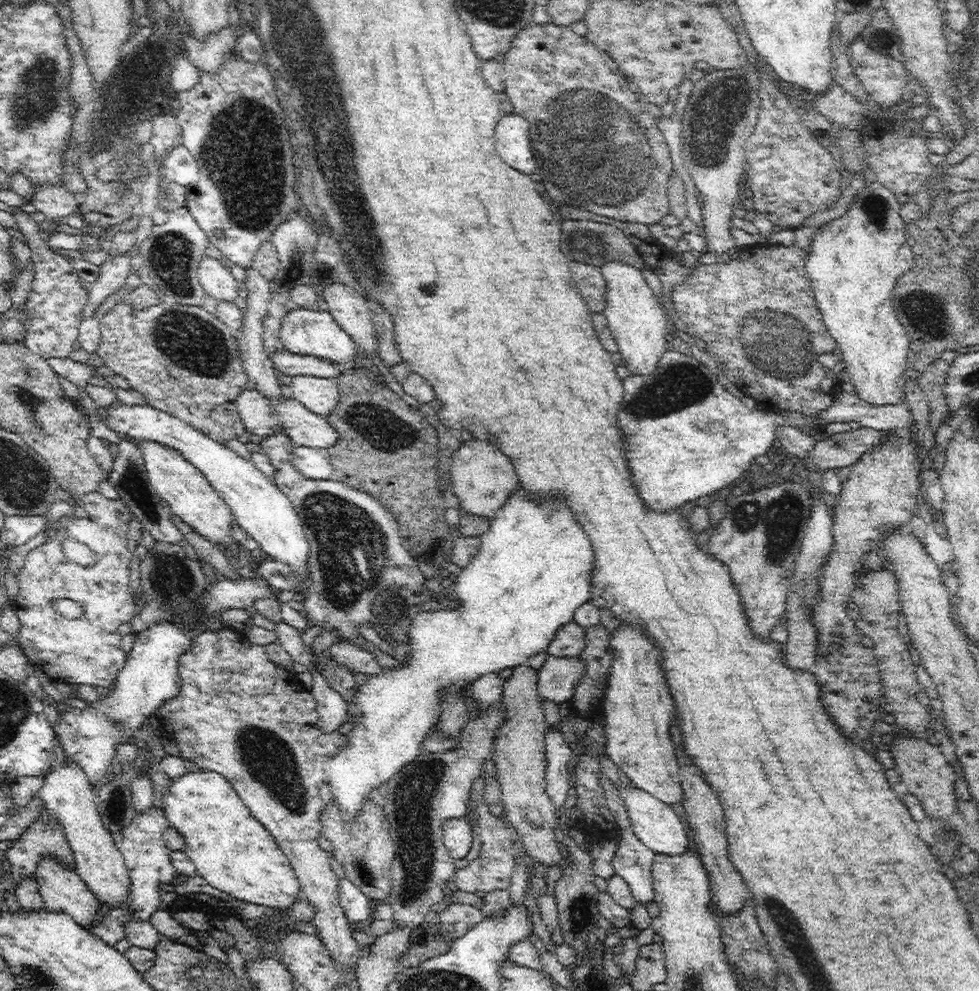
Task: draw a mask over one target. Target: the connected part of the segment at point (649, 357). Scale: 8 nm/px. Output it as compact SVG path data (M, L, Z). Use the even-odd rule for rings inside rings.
M608 261L601 267L606 281L604 316L616 339L618 352L623 358L630 375L654 372L659 360L666 352L666 334L671 324L659 299L650 289L641 269L622 261Z

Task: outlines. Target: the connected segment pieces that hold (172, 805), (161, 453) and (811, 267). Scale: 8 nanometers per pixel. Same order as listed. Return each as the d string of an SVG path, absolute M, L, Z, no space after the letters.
M214 771L187 772L175 778L160 777L158 803L164 809L169 826L177 828L185 838L184 852L194 863L197 873L210 886L230 894L237 900L252 902L278 909L288 909L301 898L299 880L287 856L274 842L270 832L254 820L250 810L240 800L237 790L222 774Z
M140 441L138 447L142 449L152 487L160 499L170 505L172 513L211 543L219 546L228 546L232 543L235 546L236 543L232 536L232 523L234 523L232 510L214 491L202 472L199 472L198 468L186 458L180 456L178 450L156 444L154 441Z
M878 181L871 183L863 183L863 189L860 192L854 194L850 205L850 208L838 218L831 220L829 223L821 225L821 229L814 233L812 236L812 246L808 249L809 254L805 260L805 269L807 275L810 277L811 287L816 304L820 309L823 316L823 321L826 328L829 330L830 335L834 337L834 340L838 343L842 353L842 360L844 361L844 370L848 372L851 383L856 389L856 395L860 397L864 402L874 405L893 405L902 402L905 398L905 384L906 376L905 372L908 369L907 362L909 359L910 350L910 337L906 332L906 329L901 325L900 319L896 316L893 310L893 292L898 278L901 274L910 270L914 264L914 255L911 247L907 243L906 238L906 223L901 217L901 204L898 202L896 195L886 188L886 185L880 184Z

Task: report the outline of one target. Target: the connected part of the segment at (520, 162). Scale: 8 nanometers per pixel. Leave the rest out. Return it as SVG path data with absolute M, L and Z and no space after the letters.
M506 113L495 128L495 142L498 154L512 168L536 176L535 161L529 139L529 122L521 115Z

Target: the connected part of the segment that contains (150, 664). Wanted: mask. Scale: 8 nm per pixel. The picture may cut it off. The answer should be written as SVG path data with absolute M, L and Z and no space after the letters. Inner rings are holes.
M170 621L153 624L139 632L133 640L133 647L127 654L124 668L118 672L109 694L90 702L86 710L66 708L59 712L58 725L54 728L65 752L66 761L80 765L88 775L92 791L97 792L112 776L112 759L120 743L133 743L140 736L143 722L150 714L156 714L159 706L178 696L181 678L178 672L178 658L182 652L192 648L192 640L198 636L198 629L182 629Z

